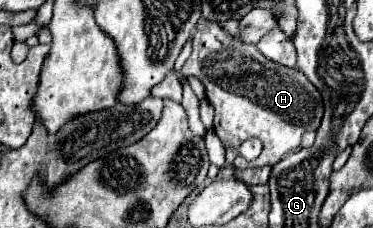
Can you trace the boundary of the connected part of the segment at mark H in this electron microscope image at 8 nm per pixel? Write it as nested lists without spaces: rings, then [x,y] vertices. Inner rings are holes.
[[[200,19],[196,23],[196,33],[194,33],[194,49],[192,55],[188,57],[186,65],[182,67],[182,75],[196,75],[204,89],[206,89],[206,99],[214,107],[214,131],[222,139],[226,147],[240,147],[246,139],[256,137],[264,143],[262,155],[254,161],[246,161],[244,157],[236,157],[234,165],[236,169],[246,169],[246,167],[264,167],[264,165],[274,165],[278,163],[284,155],[296,151],[300,147],[300,137],[306,131],[316,131],[320,127],[322,115],[324,115],[324,103],[320,93],[314,89],[314,85],[300,73],[296,67],[284,67],[278,65],[270,59],[266,59],[254,45],[248,45],[232,35],[228,35],[218,23]]]

